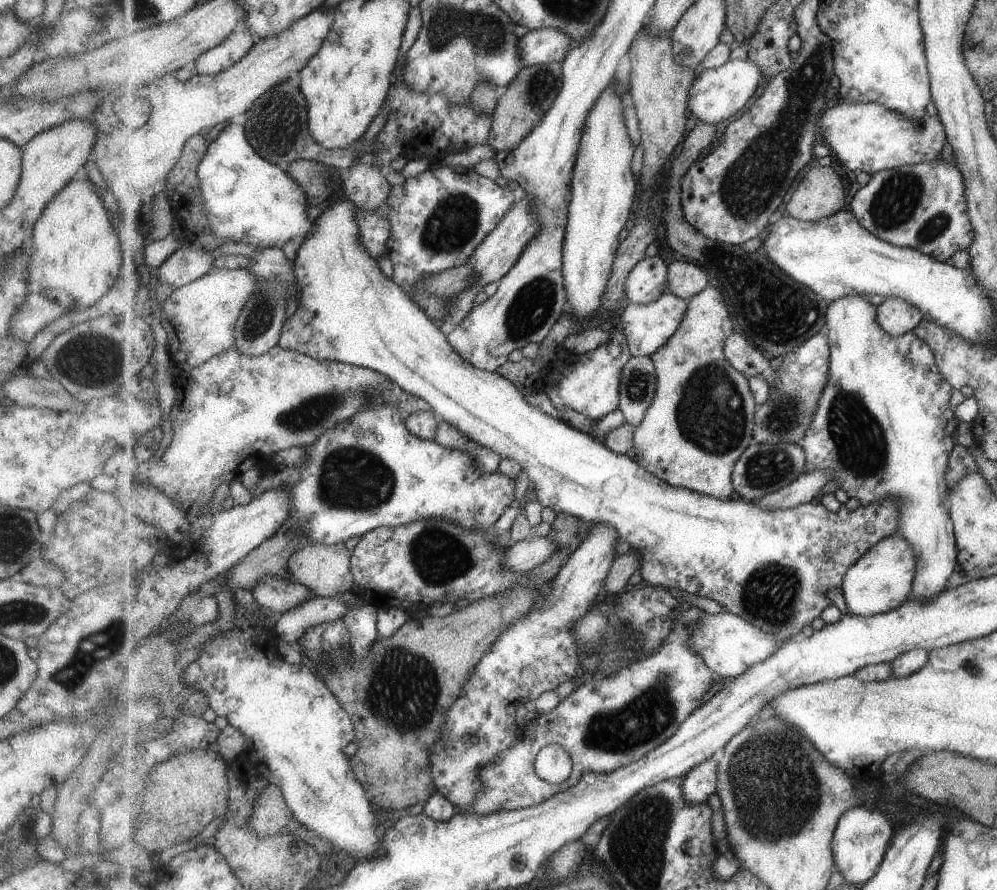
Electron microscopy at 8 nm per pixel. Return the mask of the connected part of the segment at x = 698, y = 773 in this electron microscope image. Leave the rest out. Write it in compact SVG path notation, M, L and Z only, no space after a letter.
M713 756L704 763L694 766L685 776L682 784L686 799L691 804L703 804L709 800L709 796L718 792L717 766L719 759Z

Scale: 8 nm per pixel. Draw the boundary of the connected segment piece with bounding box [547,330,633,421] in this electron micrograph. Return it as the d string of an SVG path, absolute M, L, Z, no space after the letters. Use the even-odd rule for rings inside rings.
M621 330L611 333L611 340L601 344L599 348L585 354L575 353L575 367L573 360L567 360L567 366L561 374L561 394L559 386L547 386L547 394L553 400L557 410L570 408L587 418L600 421L609 413L620 409L620 386L622 383L623 367L633 358L629 350L628 338ZM561 398L561 400L559 400Z

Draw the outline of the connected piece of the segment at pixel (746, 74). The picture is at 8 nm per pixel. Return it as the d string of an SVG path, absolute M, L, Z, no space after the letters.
M733 59L716 69L700 71L690 90L689 110L697 121L715 125L733 118L733 114L741 112L751 96L757 92L759 82L764 73L753 61L747 59Z

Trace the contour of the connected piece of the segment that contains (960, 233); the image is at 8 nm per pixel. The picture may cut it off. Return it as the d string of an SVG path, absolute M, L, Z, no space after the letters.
M941 157L940 159L930 161L929 163L919 163L916 165L905 165L904 167L899 167L896 169L887 169L884 171L879 171L876 175L872 175L871 182L861 187L853 197L853 200L850 202L850 207L852 208L852 213L855 214L857 220L860 220L860 223L864 225L869 232L872 232L876 237L879 237L881 240L888 242L889 244L898 246L898 247L911 247L912 249L918 250L919 252L925 253L926 255L935 257L941 262L947 262L952 258L956 252L960 250L967 249L971 246L971 243L974 239L974 228L972 227L971 219L969 218L968 213L968 200L966 197L966 186L964 181L963 173L958 169L956 161L953 158L955 164L947 164L945 160Z

